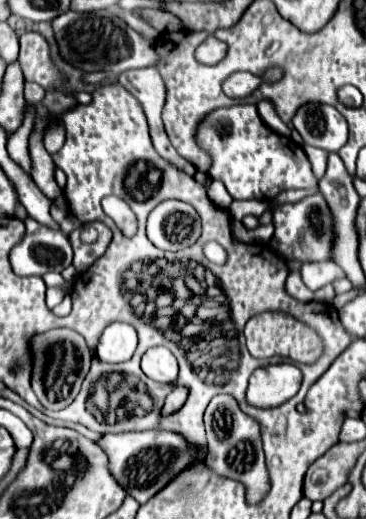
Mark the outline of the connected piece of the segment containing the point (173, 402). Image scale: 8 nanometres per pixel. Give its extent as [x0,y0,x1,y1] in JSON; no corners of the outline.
[163,387,187,415]

